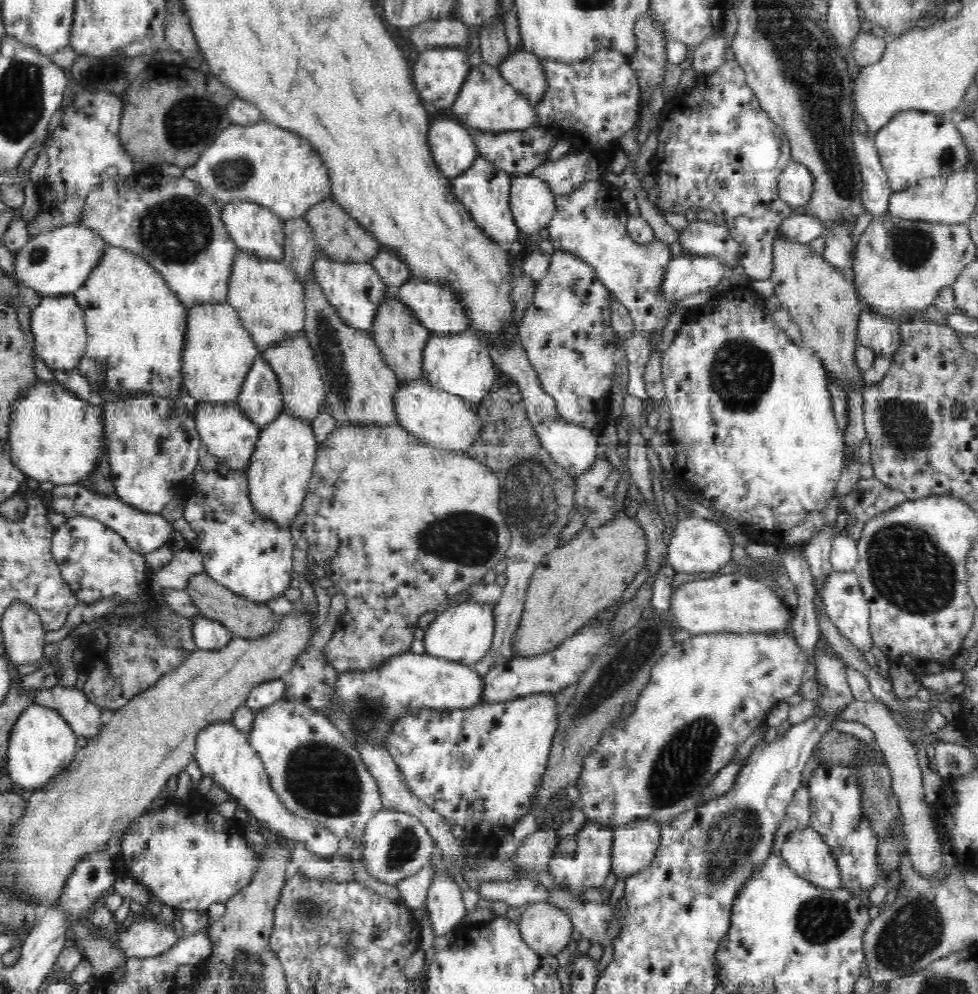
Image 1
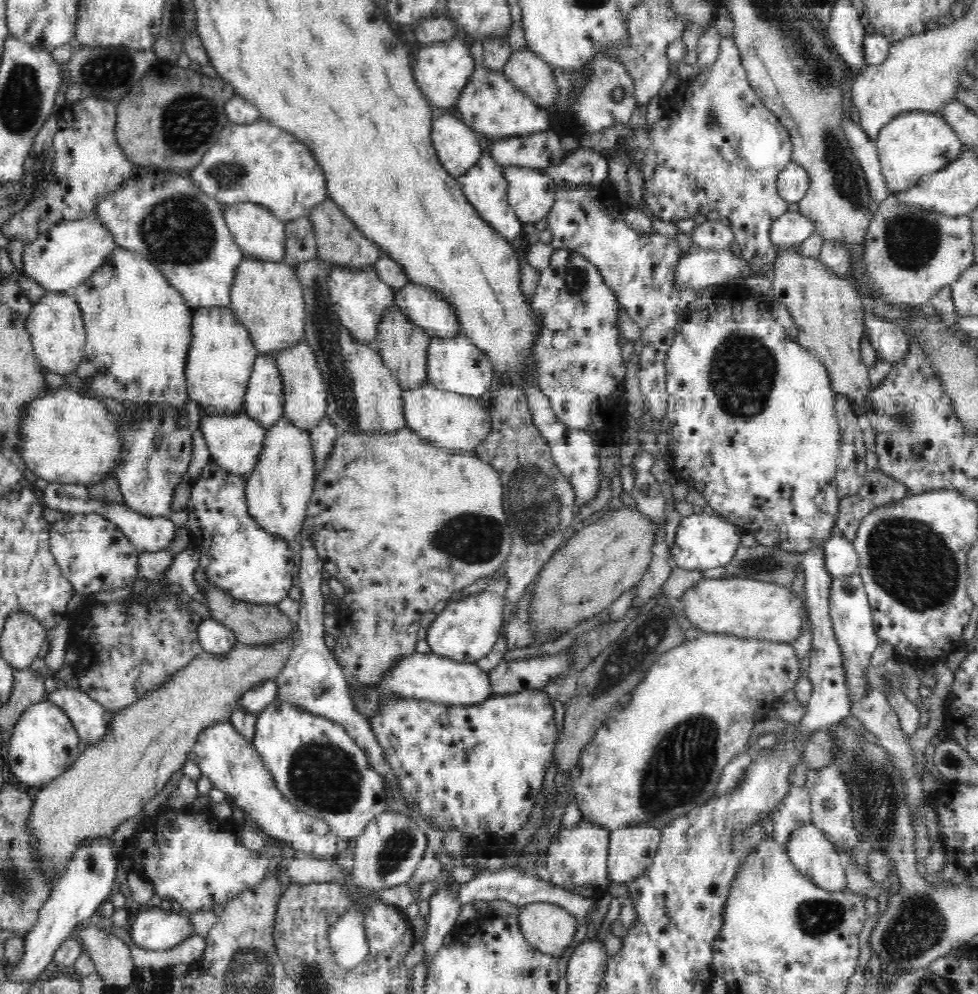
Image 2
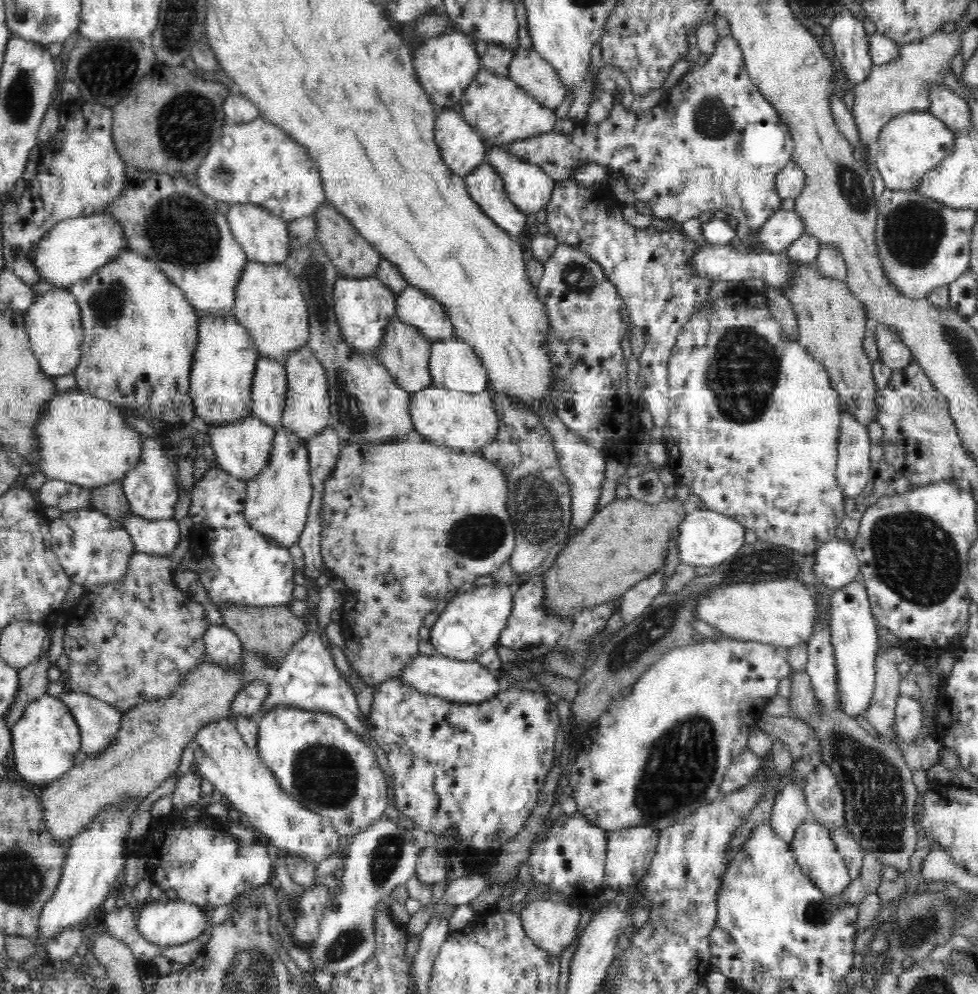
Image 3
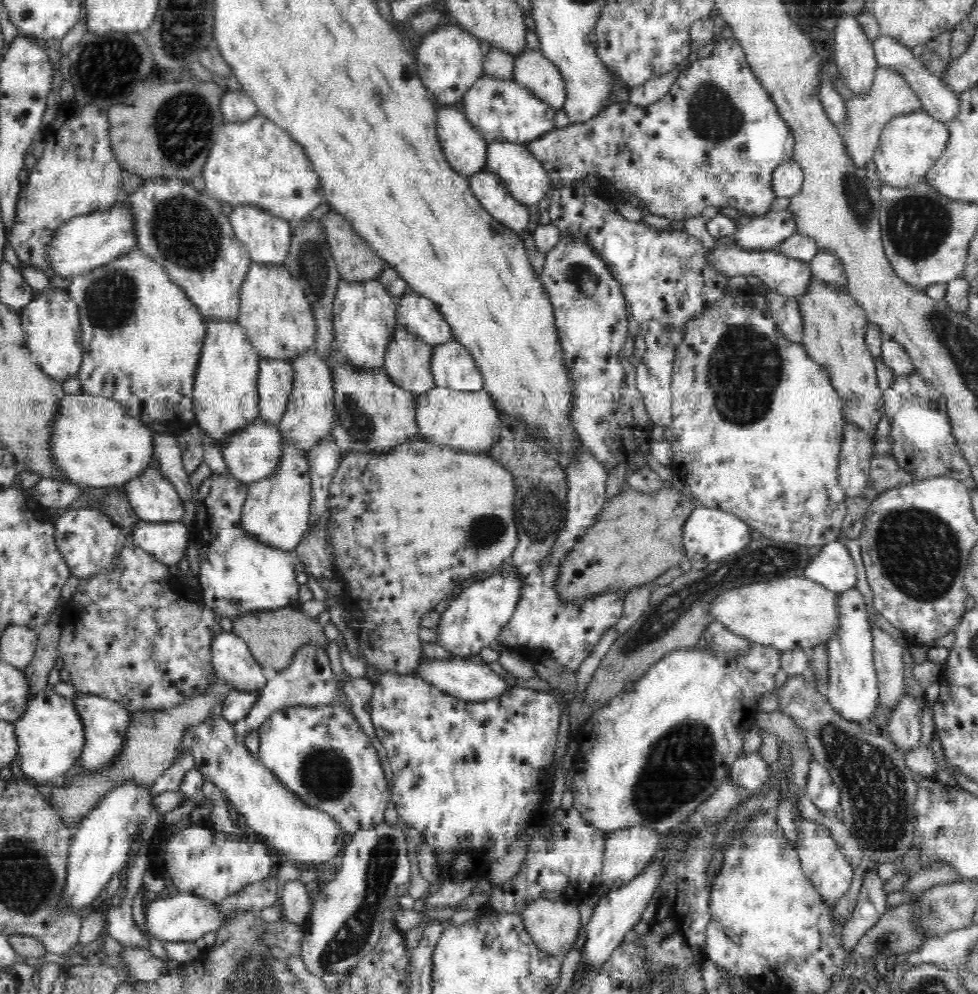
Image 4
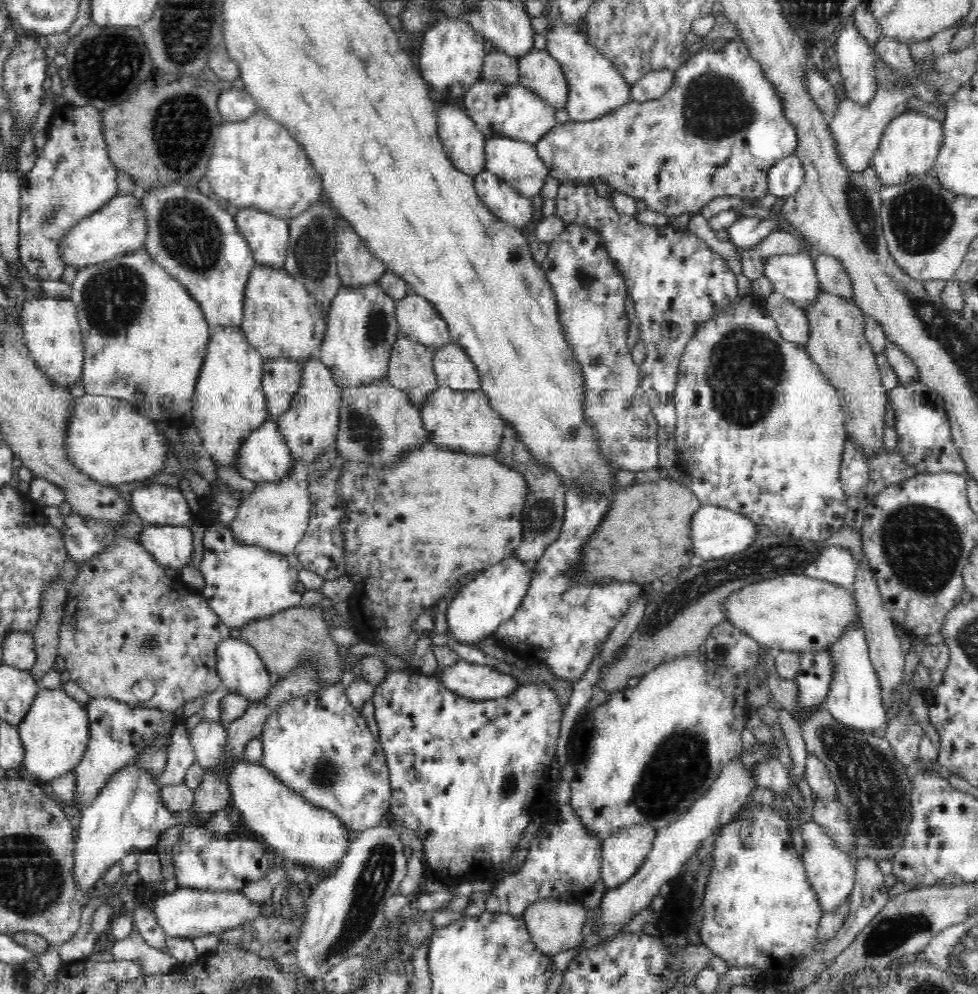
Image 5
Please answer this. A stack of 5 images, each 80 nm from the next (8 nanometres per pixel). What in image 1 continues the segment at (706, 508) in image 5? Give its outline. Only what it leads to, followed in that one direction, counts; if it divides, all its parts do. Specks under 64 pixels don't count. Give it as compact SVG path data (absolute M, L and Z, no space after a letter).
M688 518L676 522L667 546L667 560L675 572L708 572L714 574L732 561L732 540L716 524L704 518Z

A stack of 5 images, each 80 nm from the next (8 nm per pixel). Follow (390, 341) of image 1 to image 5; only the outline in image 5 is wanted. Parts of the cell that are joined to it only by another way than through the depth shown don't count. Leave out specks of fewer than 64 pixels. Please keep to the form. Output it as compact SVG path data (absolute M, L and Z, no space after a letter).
M398 334L389 356L386 378L400 391L406 391L412 405L420 408L433 390L439 387L433 371L435 350Z

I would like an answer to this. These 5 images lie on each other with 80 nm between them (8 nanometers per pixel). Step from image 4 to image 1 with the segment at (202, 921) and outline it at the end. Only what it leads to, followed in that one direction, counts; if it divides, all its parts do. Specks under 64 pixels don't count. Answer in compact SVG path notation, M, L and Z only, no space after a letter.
M156 920L133 922L132 926L116 937L115 944L126 955L126 960L157 956L173 947L178 940L172 928Z

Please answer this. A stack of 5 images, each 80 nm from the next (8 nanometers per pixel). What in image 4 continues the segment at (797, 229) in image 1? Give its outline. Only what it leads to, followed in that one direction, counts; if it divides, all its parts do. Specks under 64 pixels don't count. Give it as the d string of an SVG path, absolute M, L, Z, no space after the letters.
M771 211L763 218L738 225L734 244L743 249L776 251L776 248L797 234L795 220L790 212Z

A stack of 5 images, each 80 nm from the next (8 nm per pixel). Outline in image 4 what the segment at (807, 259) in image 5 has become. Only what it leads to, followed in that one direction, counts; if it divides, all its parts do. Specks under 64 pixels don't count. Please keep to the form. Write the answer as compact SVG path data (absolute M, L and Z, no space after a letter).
M723 241L717 243L706 257L722 274L730 277L758 277L769 289L787 297L802 296L806 292L810 279L813 278L811 264L796 258L787 258L778 251L743 249L736 244Z

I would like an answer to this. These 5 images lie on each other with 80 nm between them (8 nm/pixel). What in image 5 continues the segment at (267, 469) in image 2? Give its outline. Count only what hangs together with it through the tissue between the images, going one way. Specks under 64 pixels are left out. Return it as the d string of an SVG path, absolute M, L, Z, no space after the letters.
M297 460L294 462L294 474L289 479L259 483L253 492L245 494L234 516L234 522L230 524L230 532L238 543L260 547L262 550L285 556L295 550L303 539L309 525L312 505L308 491L311 472L303 463L298 463Z

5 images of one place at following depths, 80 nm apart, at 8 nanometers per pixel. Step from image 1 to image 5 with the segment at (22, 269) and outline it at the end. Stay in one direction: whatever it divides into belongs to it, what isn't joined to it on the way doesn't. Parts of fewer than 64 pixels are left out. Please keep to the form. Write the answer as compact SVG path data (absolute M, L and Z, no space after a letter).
M138 193L128 194L128 196L116 196L110 200L99 212L94 215L82 218L81 222L65 236L61 244L61 256L65 257L65 264L78 271L82 271L91 265L98 265L105 261L114 261L116 258L127 253L144 249L146 236L149 235L149 221L146 220L145 206L142 205L142 198Z

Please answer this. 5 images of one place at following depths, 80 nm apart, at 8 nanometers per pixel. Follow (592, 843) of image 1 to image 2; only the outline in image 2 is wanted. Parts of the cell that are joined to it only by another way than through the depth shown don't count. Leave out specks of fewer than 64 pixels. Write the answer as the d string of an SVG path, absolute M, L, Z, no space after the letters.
M582 820L572 829L564 829L559 824L550 846L536 858L535 876L584 896L589 896L596 889L605 891L610 884L607 878L609 834L610 830L586 820Z

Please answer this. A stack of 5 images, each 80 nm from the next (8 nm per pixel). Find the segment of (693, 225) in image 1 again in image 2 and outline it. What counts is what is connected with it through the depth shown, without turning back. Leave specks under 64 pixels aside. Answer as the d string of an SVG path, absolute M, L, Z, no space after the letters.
M707 220L690 234L693 248L700 250L729 250L735 241L733 230L725 220Z

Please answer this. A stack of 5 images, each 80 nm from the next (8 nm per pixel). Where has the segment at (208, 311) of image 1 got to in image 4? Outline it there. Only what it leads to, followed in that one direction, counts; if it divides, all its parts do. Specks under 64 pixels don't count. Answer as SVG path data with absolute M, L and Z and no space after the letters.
M206 321L206 338L194 376L193 411L196 424L218 444L226 434L260 419L257 378L260 372L258 349L249 342L245 328L237 322Z

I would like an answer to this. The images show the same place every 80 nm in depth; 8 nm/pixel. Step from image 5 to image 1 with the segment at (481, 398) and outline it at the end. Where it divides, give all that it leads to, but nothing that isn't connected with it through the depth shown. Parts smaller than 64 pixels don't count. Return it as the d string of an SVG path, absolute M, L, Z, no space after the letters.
M425 379L400 382L394 395L397 424L409 430L419 441L436 449L465 451L481 434L482 421L469 400L444 392Z

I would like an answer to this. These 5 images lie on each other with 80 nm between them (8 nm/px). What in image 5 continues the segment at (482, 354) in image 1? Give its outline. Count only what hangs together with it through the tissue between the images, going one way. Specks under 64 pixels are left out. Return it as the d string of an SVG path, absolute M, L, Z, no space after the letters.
M456 344L436 348L433 371L440 387L457 391L475 391L481 388L475 364L466 351Z

